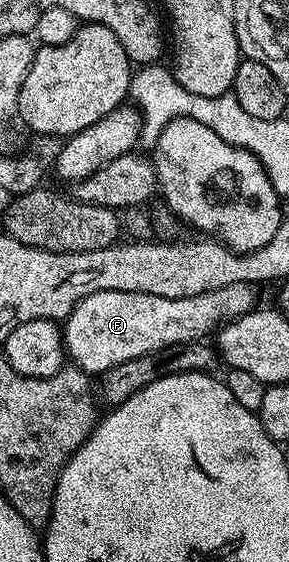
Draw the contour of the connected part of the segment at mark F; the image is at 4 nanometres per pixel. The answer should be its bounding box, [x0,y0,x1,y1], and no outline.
[63,283,257,377]

